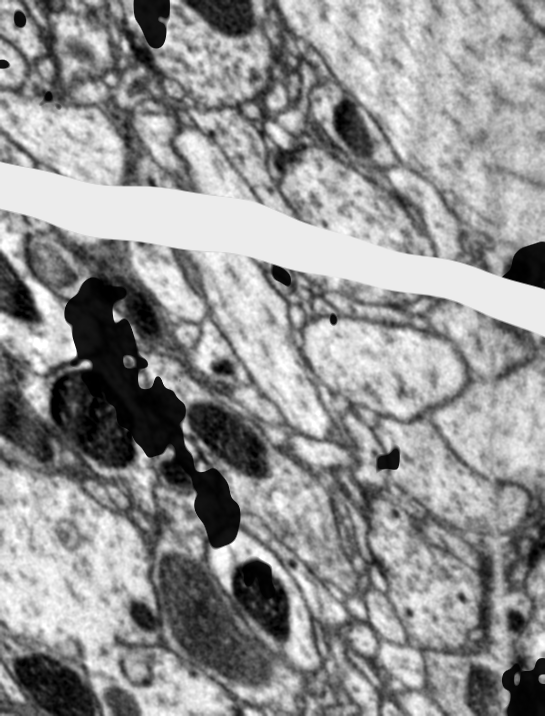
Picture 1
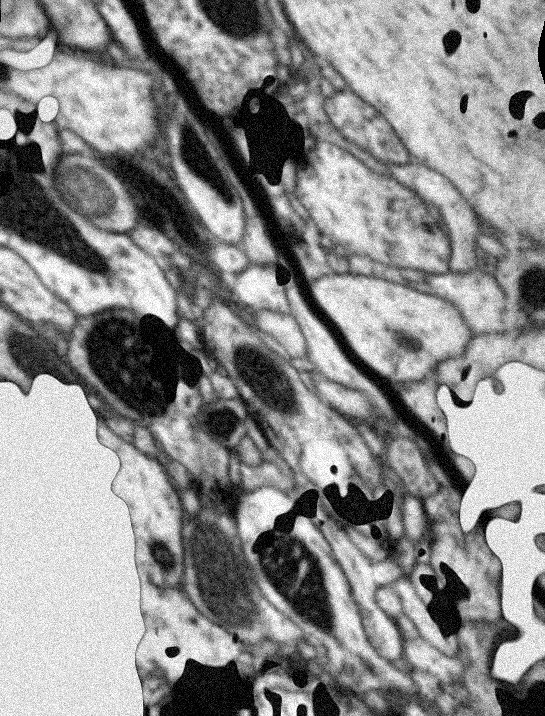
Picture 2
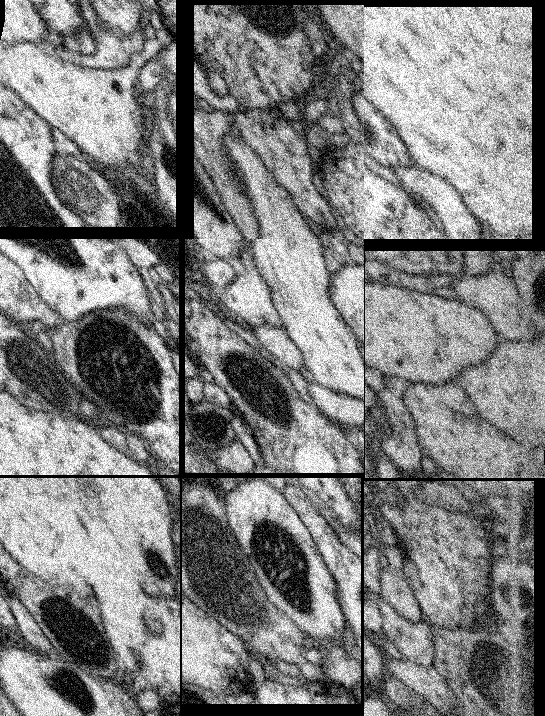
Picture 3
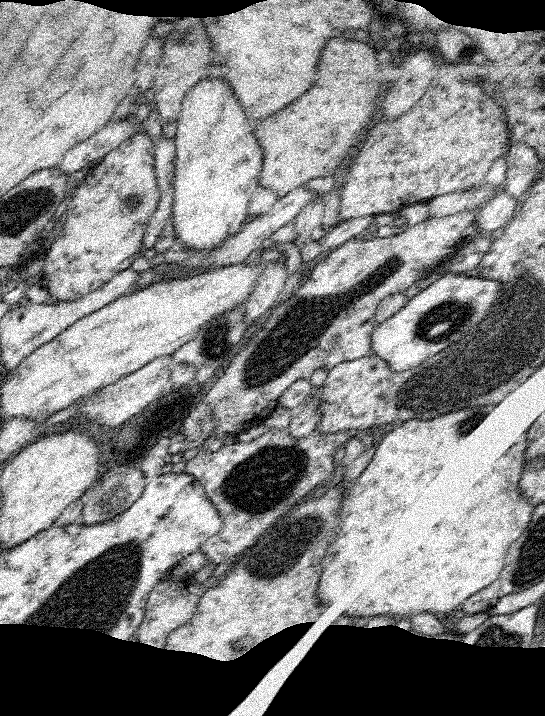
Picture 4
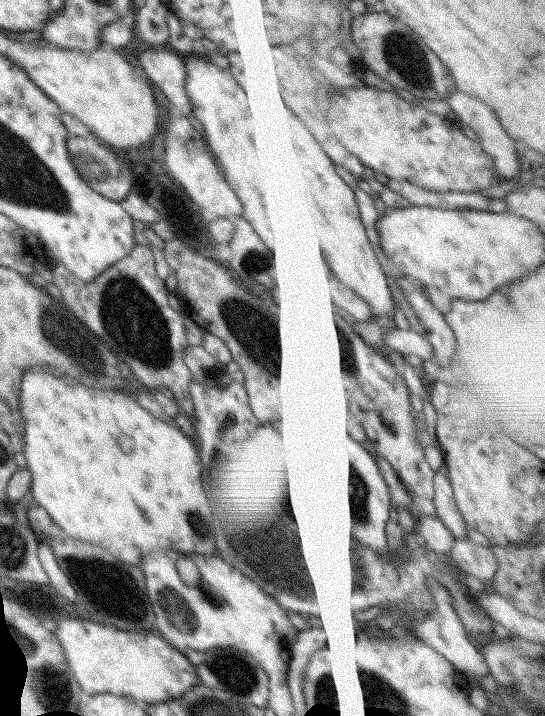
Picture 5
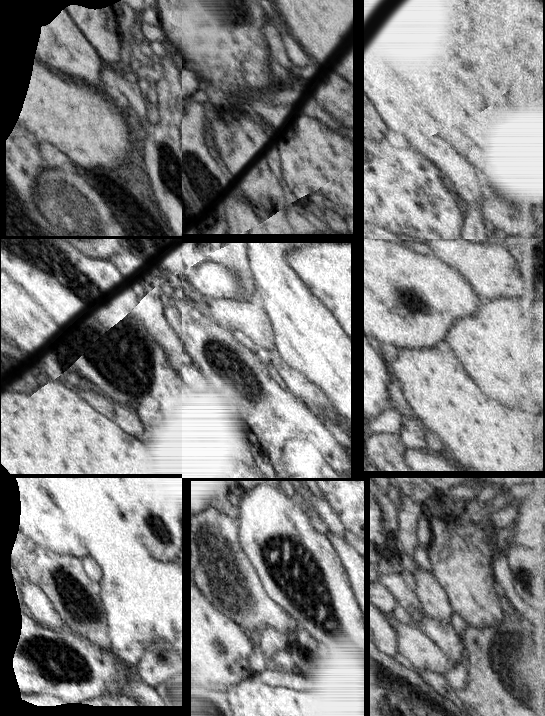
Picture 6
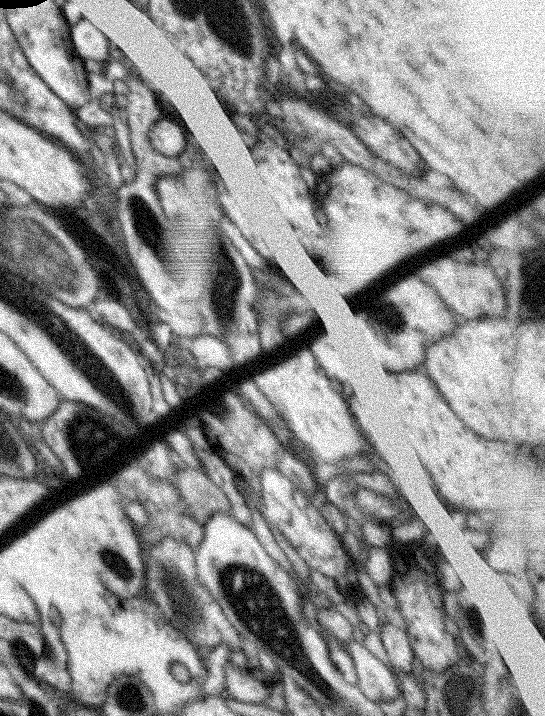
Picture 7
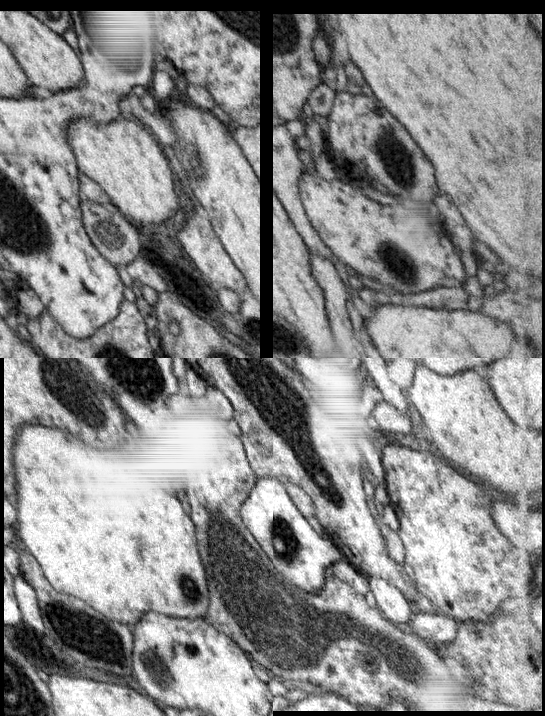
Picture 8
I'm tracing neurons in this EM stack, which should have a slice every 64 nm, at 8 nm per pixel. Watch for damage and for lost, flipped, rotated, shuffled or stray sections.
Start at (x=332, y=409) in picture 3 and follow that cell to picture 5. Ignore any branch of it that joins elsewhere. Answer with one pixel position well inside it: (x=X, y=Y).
(x=400, y=341)

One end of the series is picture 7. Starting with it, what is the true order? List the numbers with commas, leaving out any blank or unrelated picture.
7, 6, 2, 3, 1, 5, 4, 8

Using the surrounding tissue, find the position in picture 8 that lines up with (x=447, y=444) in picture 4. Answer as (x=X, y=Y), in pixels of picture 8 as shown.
(x=162, y=557)

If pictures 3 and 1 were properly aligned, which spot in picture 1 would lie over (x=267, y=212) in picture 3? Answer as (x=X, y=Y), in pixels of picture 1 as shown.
(x=214, y=260)

